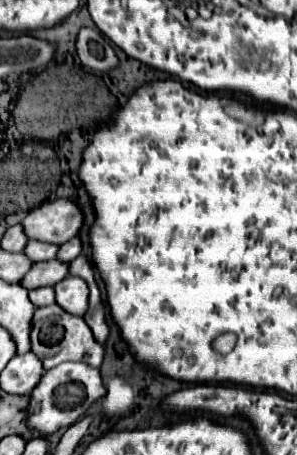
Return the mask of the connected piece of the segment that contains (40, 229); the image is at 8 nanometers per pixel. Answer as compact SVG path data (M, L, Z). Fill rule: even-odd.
M57 199L45 203L21 221L27 239L63 245L73 239L83 223L81 209L71 199Z

